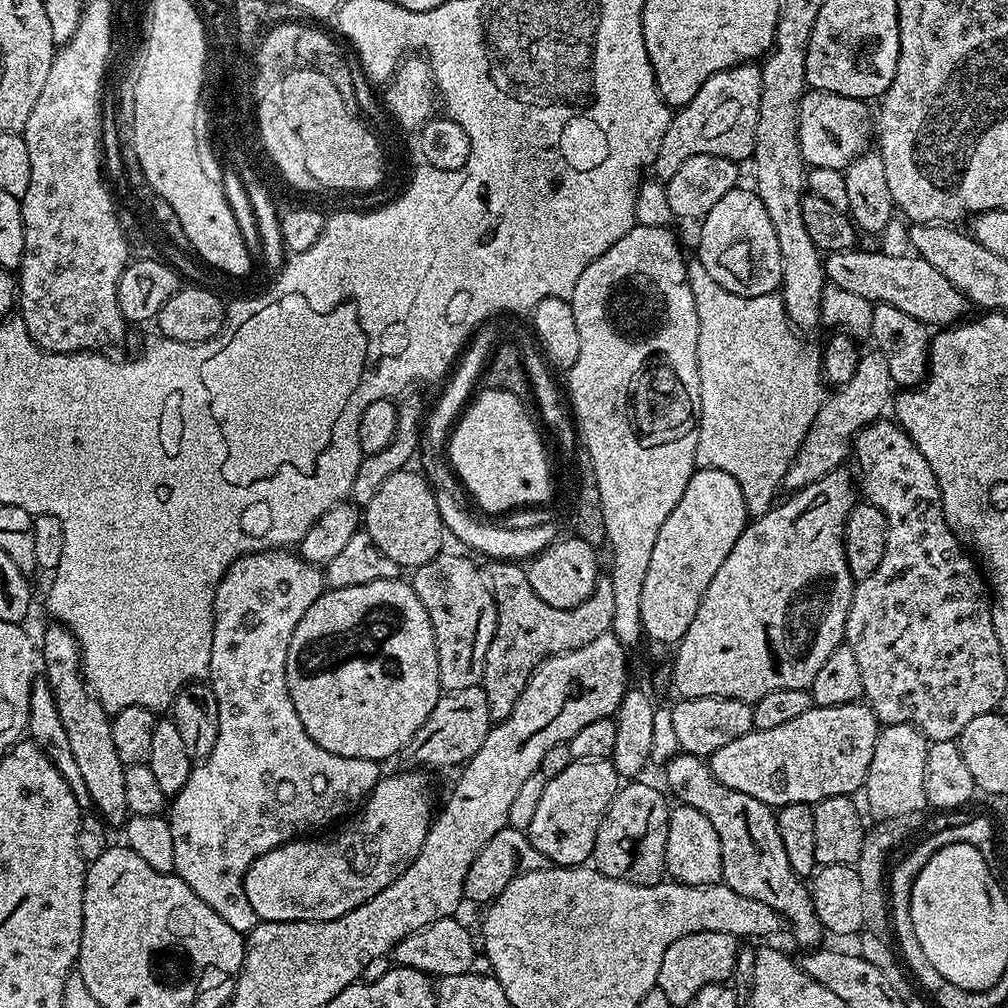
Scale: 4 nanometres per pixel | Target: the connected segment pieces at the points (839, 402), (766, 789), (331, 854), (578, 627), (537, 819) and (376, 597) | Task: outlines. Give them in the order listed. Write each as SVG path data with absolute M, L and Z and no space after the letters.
M871 350L859 357L856 369L850 382L839 385L836 392L825 399L818 410L798 454L793 458L792 465L786 470L783 487L788 490L799 490L812 484L827 473L841 467L844 459L849 459L850 445L855 441L856 435L864 427L881 419L884 412L889 411L894 400L894 385L890 378L890 370L884 368L884 359L879 350Z
M857 702L854 704L843 704L842 706L830 706L829 708L818 708L813 706L806 710L806 714L794 718L791 722L785 722L783 726L774 726L774 730L755 730L747 732L742 738L734 738L734 742L729 742L727 746L722 746L722 750L714 750L712 756L707 757L708 769L722 782L722 786L730 786L730 790L742 790L742 794L750 794L750 798L758 798L758 802L769 806L783 806L785 804L811 804L815 806L819 800L834 798L835 796L852 796L863 789L868 771L870 770L870 758L874 758L874 742L878 738L882 725L872 709L867 703Z
M424 770L408 771L412 772L381 775L374 790L363 801L360 816L353 815L340 826L345 828L335 829L337 832L333 836L320 841L312 840L316 838L297 838L259 856L244 875L244 893L250 906L254 906L256 917L261 921L337 920L350 914L350 910L362 906L362 902L370 902L374 894L382 894L382 890L386 890L386 886L390 886L398 874L406 871L410 862L418 858L418 850L422 850L422 842L426 842L428 828L434 819L429 773Z
M492 562L489 563L489 568L486 568L486 579L492 590L492 597L496 603L496 629L494 630L494 638L490 642L490 650L486 650L486 662L482 666L482 678L479 685L483 688L486 694L486 706L490 706L490 718L494 722L499 722L510 718L510 710L514 710L514 702L518 702L518 698L522 694L522 690L526 690L528 679L536 672L544 661L552 656L560 656L563 652L572 652L575 648L586 646L590 642L594 642L594 638L598 638L602 634L612 631L612 623L614 622L614 589L610 587L610 578L604 574L599 577L594 586L594 590L590 594L590 598L586 598L586 602L582 602L573 608L555 608L546 602L542 602L542 598L538 598L538 594L534 594L534 586L528 584L528 574L521 565L516 562Z
M611 759L577 760L566 766L562 774L549 776L546 790L542 790L542 798L526 830L530 842L556 866L580 866L591 861L598 826L602 826L602 818L621 787L621 777L616 775Z
M407 579L383 580L382 582L366 582L366 586L342 586L328 588L316 599L314 606L302 614L302 622L294 630L290 638L290 646L286 654L286 682L290 690L290 698L294 702L294 710L298 710L298 718L302 718L302 726L322 750L330 750L330 754L342 758L366 758L384 762L387 756L395 752L403 753L414 734L430 718L430 710L440 701L442 689L438 682L438 650L434 642L434 626L430 626L430 614L426 614L426 606L418 598Z

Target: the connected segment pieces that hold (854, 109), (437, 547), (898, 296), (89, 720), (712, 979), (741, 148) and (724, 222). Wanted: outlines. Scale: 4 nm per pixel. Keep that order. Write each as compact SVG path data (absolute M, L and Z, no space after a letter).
M815 90L805 91L802 102L800 103L800 125L798 126L798 142L800 143L800 149L802 150L802 158L804 159L805 165L811 166L812 168L839 168L841 170L848 167L850 162L854 162L859 158L864 151L869 147L868 139L873 139L874 136L874 120L868 117L869 105L863 100L855 100L849 96L839 96L833 92L817 92Z
M405 470L390 474L390 478L382 482L378 494L374 494L374 498L370 498L370 502L362 508L363 531L368 532L370 538L374 538L374 546L378 546L378 550L382 550L386 558L398 562L401 570L415 570L418 566L430 562L430 558L437 556L445 547L444 538L446 539L446 529L442 522L442 514L438 514L434 488L431 488L418 473L412 471Z
M859 247L847 248L841 252L827 253L823 257L824 275L831 287L858 294L858 298L866 298L876 304L898 306L898 310L910 314L910 318L918 318L918 322L936 330L955 325L969 315L970 301L920 256L907 254L890 257L881 250L860 251Z
M49 623L42 644L42 676L48 681L57 703L58 715L70 740L71 753L77 762L86 788L90 792L92 808L108 826L123 825L130 813L126 806L126 765L114 750L114 734L110 713L96 701L80 666L80 647L72 632L62 624Z
M695 932L678 938L666 954L662 954L662 966L658 966L656 987L661 988L670 998L673 1006L687 1006L704 986L725 983L736 969L737 937L730 934Z
M749 62L740 64L737 68L727 68L702 82L698 94L690 98L690 102L683 105L673 115L666 134L662 134L662 146L658 146L656 161L650 168L655 179L667 182L678 173L682 164L688 158L703 152L712 152L714 155L721 155L735 162L747 161L752 155L756 145L756 131L758 130L758 106L760 105L760 68L755 63Z
M737 186L724 194L722 198L710 207L709 212L699 221L700 241L696 244L695 255L702 262L702 266L706 266L706 274L710 274L710 278L714 278L714 282L718 282L718 286L722 286L730 294L738 294L739 296L770 296L780 288L782 282L782 253L778 250L778 234L774 234L774 226L770 222L770 214L766 214L766 206L762 206L762 198L751 187L743 188Z

